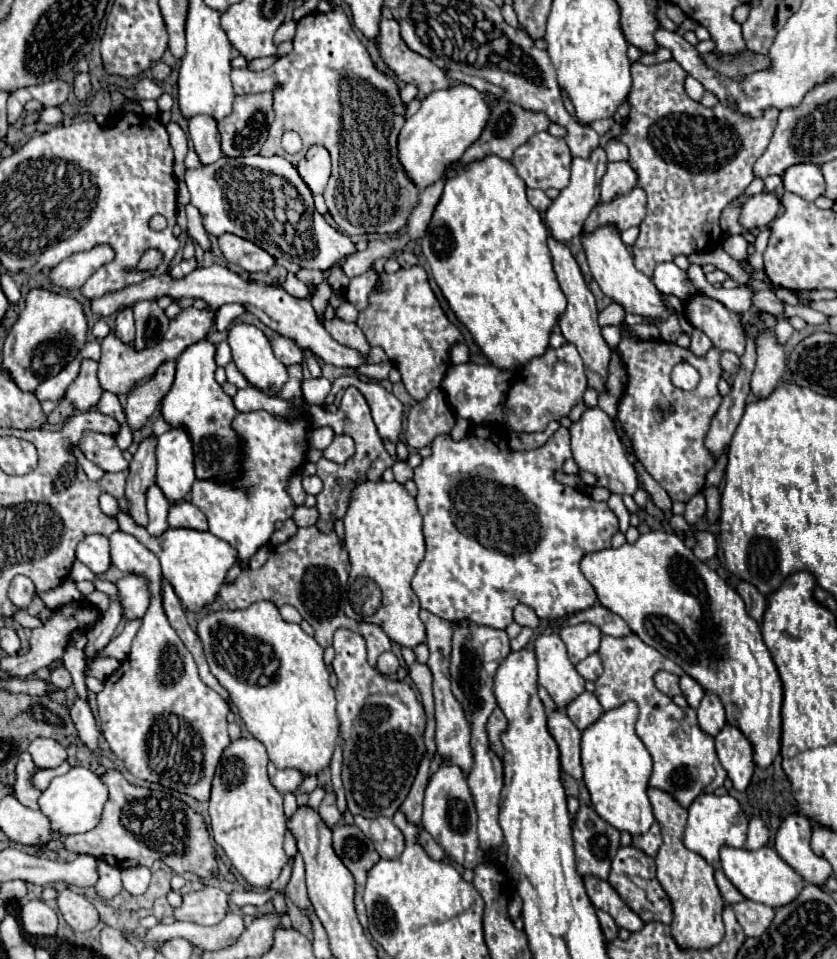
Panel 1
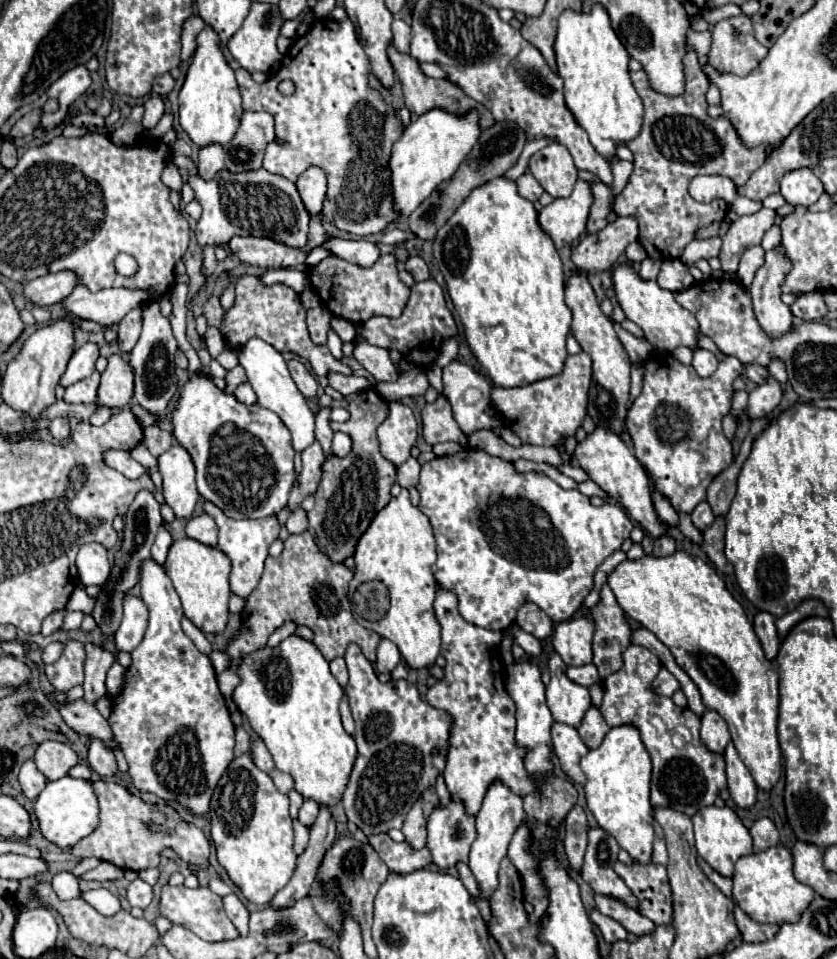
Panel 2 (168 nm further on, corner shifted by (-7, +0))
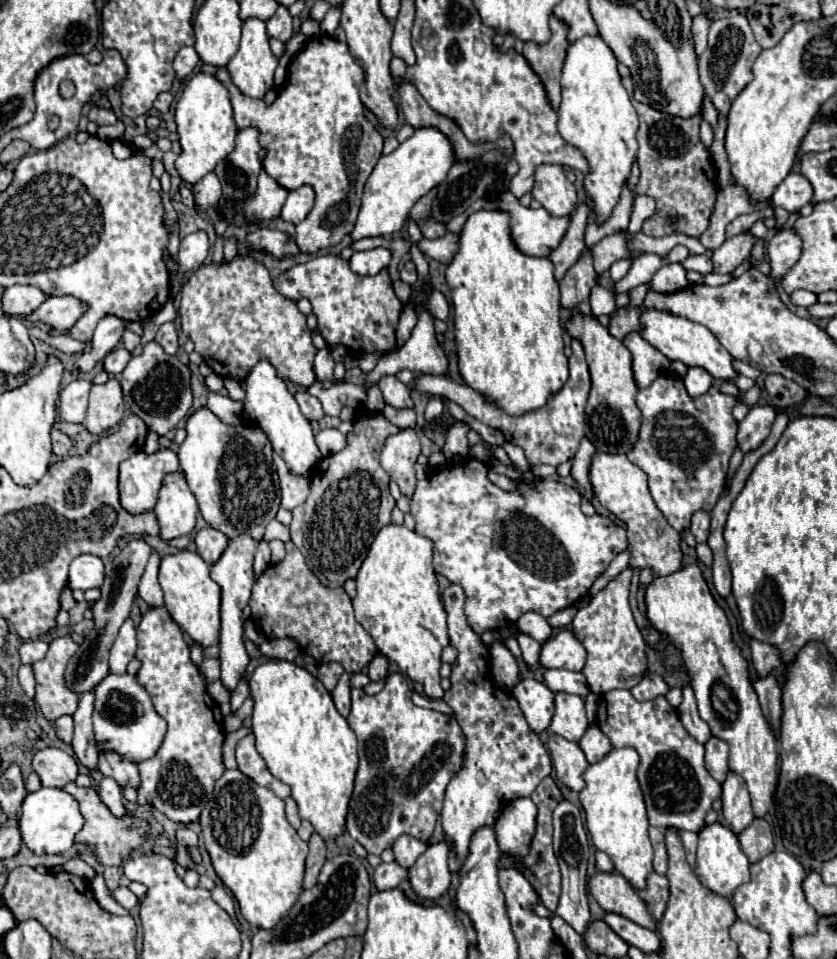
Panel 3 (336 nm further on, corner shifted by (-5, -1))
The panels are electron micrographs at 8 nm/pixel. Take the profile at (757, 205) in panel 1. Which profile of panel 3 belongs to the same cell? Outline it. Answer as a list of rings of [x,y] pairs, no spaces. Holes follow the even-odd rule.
[[[745,230],[729,240],[723,242],[723,246],[719,246],[713,252],[713,266],[717,274],[731,274],[741,262],[745,262],[751,256],[751,248],[757,244],[757,238]]]

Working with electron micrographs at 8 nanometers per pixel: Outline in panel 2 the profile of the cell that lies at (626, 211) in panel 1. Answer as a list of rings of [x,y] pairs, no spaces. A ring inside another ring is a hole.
[[[619,217],[615,223],[601,229],[597,237],[585,235],[573,249],[573,263],[577,271],[583,275],[593,275],[611,269],[623,255],[625,247],[637,241],[637,231],[639,227],[633,217]]]

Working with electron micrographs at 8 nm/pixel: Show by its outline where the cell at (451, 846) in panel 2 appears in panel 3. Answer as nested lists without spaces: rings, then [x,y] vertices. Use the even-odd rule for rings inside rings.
[[[439,840],[431,842],[427,850],[417,858],[417,862],[409,868],[411,886],[421,898],[435,900],[443,896],[443,892],[449,888],[451,872],[447,860],[449,860],[449,848],[443,840]]]

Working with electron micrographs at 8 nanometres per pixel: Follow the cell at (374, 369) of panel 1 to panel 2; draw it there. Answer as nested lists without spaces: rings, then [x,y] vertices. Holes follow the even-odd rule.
[[[243,275],[237,279],[235,285],[235,303],[229,311],[225,311],[219,303],[217,295],[211,295],[203,303],[203,317],[207,319],[207,325],[213,325],[219,329],[219,333],[229,341],[233,349],[243,349],[243,345],[251,337],[259,337],[273,345],[279,353],[295,353],[299,359],[305,359],[311,363],[311,369],[317,377],[327,375],[329,371],[339,371],[351,375],[351,369],[343,365],[341,361],[333,359],[327,345],[315,345],[307,333],[307,309],[301,305],[299,293],[295,293],[291,287],[275,283],[275,285],[263,285],[259,277],[255,275]]]

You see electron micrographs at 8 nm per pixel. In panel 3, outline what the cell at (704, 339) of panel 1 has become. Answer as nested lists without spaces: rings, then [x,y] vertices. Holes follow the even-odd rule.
[[[691,366],[687,376],[683,378],[683,382],[685,382],[685,388],[687,388],[689,396],[695,398],[695,396],[701,396],[709,390],[709,386],[713,382],[713,376],[701,366]]]

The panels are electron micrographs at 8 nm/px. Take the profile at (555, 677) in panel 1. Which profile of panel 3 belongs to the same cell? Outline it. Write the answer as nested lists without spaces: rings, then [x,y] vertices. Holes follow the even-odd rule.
[[[557,692],[555,694],[555,716],[553,716],[549,730],[553,734],[559,734],[567,740],[577,742],[585,734],[587,726],[589,726],[589,722],[585,716],[583,698],[575,696],[575,694]]]

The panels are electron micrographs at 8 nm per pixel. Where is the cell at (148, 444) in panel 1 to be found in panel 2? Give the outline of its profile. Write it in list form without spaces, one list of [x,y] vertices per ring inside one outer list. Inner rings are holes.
[[[149,491],[137,493],[135,501],[131,503],[131,507],[125,515],[123,543],[115,553],[111,577],[101,587],[101,593],[95,599],[95,607],[93,607],[93,619],[95,619],[97,627],[103,631],[103,635],[113,635],[119,629],[121,619],[123,619],[123,597],[139,583],[139,561],[145,561],[147,557],[151,557],[151,545],[153,545],[155,535],[161,525],[163,525],[163,519],[159,513],[159,503],[153,499],[153,495]]]

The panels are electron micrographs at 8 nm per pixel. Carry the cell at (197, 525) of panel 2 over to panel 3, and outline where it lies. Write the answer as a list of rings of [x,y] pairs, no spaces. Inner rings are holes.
[[[205,526],[205,528],[201,528],[201,530],[195,534],[197,552],[199,552],[201,558],[205,558],[205,562],[209,562],[209,564],[217,562],[217,558],[221,556],[221,550],[225,550],[225,542],[227,542],[227,536],[225,536],[221,530],[211,528],[211,526]]]

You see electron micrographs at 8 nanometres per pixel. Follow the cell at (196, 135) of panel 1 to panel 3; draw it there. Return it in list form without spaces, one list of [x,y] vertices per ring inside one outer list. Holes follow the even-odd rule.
[[[215,172],[205,174],[199,182],[195,182],[193,186],[193,194],[195,194],[195,204],[197,208],[209,208],[215,206],[221,198],[221,184]]]

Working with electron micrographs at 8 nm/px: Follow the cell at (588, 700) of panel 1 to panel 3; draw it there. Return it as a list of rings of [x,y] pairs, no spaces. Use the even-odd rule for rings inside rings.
[[[589,726],[587,730],[585,730],[585,734],[583,734],[583,738],[579,740],[579,746],[581,746],[581,750],[585,752],[585,756],[587,756],[587,762],[597,762],[597,760],[601,760],[609,750],[611,750],[611,742],[609,742],[609,738],[603,734],[603,730],[601,728],[597,728],[597,726]]]

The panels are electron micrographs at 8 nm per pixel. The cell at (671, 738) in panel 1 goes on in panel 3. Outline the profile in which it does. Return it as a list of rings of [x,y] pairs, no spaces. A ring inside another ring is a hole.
[[[611,690],[599,698],[597,724],[613,746],[633,746],[639,752],[641,764],[637,776],[647,804],[649,824],[655,828],[675,826],[699,832],[705,826],[707,810],[721,796],[721,784],[705,768],[703,744],[683,728],[677,710],[665,696],[637,702],[629,690]]]

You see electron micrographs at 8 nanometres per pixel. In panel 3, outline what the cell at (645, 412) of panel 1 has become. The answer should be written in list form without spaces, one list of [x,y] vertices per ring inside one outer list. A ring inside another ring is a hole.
[[[665,372],[649,388],[637,392],[637,406],[641,410],[641,428],[639,428],[637,442],[627,452],[627,458],[649,476],[651,496],[657,508],[661,510],[661,514],[677,532],[683,532],[689,526],[691,514],[695,510],[707,510],[707,512],[713,510],[725,486],[729,458],[737,446],[737,440],[735,440],[737,422],[731,416],[731,410],[737,404],[737,398],[719,392],[719,386],[723,382],[725,380],[717,378],[705,394],[691,398],[681,378],[673,376],[671,372]]]

